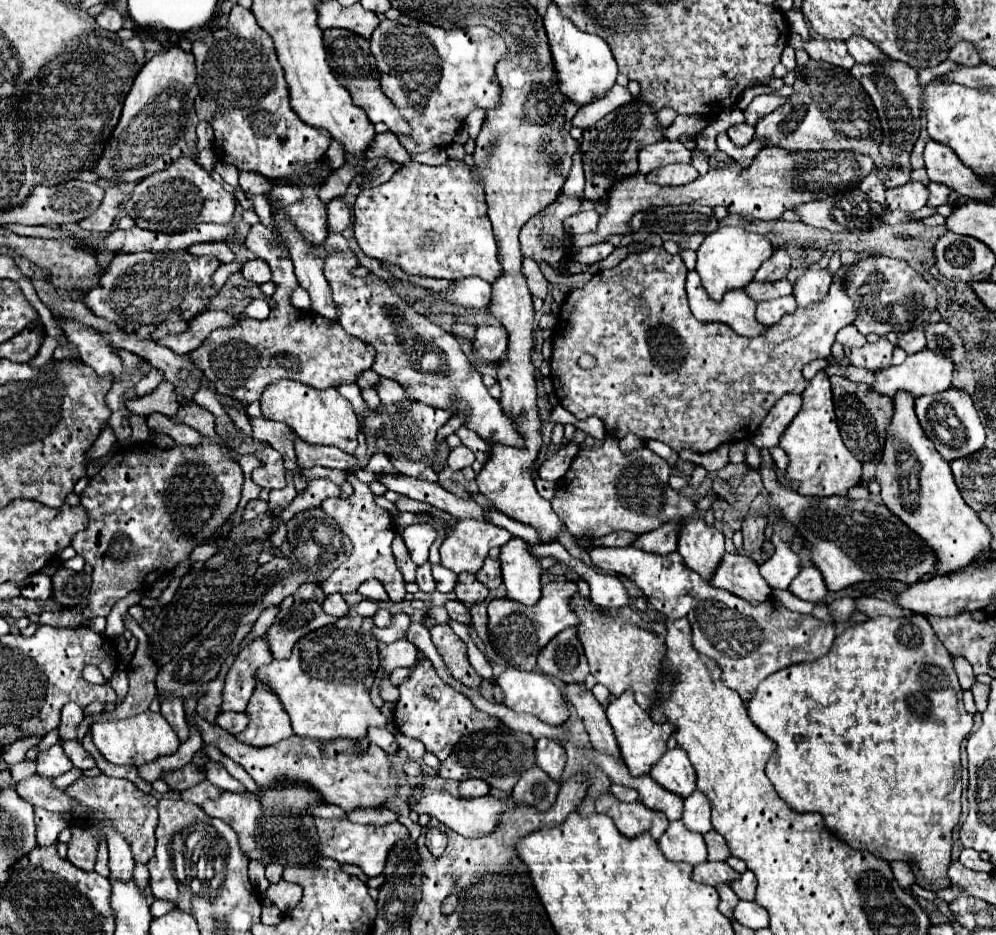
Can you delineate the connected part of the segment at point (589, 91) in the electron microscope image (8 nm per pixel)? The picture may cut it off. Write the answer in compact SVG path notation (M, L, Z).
M555 4L547 8L543 24L545 24L547 40L549 40L549 50L553 56L559 92L563 96L569 96L569 100L575 102L579 108L607 96L607 92L613 88L617 78L617 62L611 56L607 42L601 36L577 30L573 24L569 24L569 20L561 16Z

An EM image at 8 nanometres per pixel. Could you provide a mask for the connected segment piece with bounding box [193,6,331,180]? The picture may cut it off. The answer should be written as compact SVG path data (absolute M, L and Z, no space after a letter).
M233 6L229 22L225 28L213 32L207 38L193 42L193 54L197 60L197 86L199 96L195 100L195 110L199 118L207 118L215 130L213 150L221 162L233 164L239 170L253 170L269 180L289 178L293 170L299 170L311 162L321 162L331 144L331 136L325 130L311 128L303 124L289 106L289 90L283 78L283 68L275 56L275 46L271 36L257 24L251 10L243 6Z

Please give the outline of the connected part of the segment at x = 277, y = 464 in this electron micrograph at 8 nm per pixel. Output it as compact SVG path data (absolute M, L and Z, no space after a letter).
M271 446L255 452L265 465L259 467L252 472L252 480L255 484L259 484L261 488L273 490L273 488L285 488L285 466L283 466L283 458L277 450L273 450Z

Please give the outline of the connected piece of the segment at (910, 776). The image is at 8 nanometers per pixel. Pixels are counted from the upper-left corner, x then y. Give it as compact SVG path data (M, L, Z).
M919 614L903 616L903 618L889 618L889 616L877 616L877 620L865 620L863 624L855 624L847 628L841 636L835 638L829 654L815 662L801 662L787 666L783 670L777 670L777 674L767 676L759 688L757 694L749 702L749 718L753 724L769 734L769 738L777 744L775 752L771 754L767 762L767 778L771 780L777 794L797 812L819 812L825 818L827 828L831 828L841 840L845 840L855 850L869 850L871 854L887 860L887 862L903 861L911 864L911 870L917 878L917 884L921 888L931 888L937 892L939 888L949 886L947 868L951 864L951 830L959 824L961 816L961 786L957 784L957 778L961 774L961 760L959 760L959 748L963 738L969 736L973 728L973 716L965 712L963 698L959 692L957 674L953 670L953 656L945 650L941 640L935 636L929 620Z

